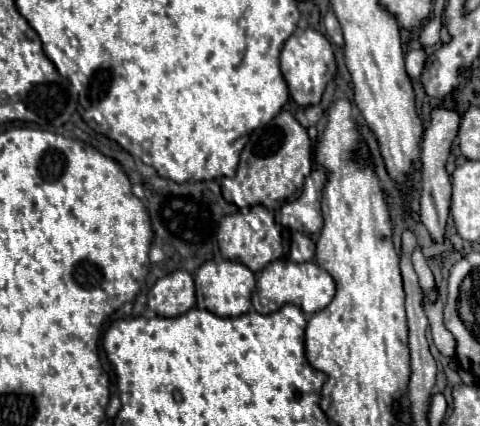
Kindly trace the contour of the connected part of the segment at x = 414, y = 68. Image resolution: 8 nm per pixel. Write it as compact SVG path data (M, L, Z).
M422 48L410 50L406 54L406 72L410 74L410 78L420 78L424 70L424 62L426 62L426 52Z

